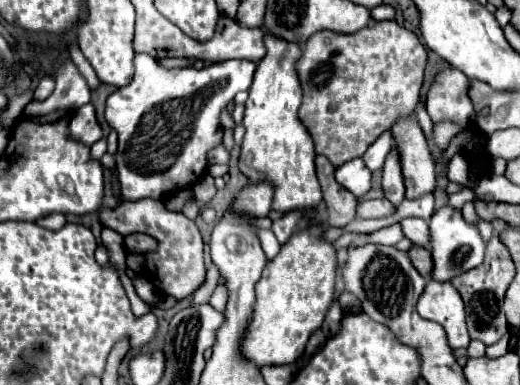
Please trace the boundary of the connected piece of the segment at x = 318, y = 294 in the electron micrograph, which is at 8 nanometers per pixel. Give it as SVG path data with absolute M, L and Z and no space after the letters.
M321 225L299 229L281 247L279 255L275 259L267 261L263 275L255 285L253 317L247 323L239 345L241 345L241 357L247 359L249 363L253 363L257 369L261 369L265 365L287 365L287 363L297 361L303 355L311 333L315 333L321 327L325 313L331 307L333 293L335 293L335 279L337 279L337 253L331 243L323 241L321 237L311 235L311 231L319 231L319 229L321 229Z

